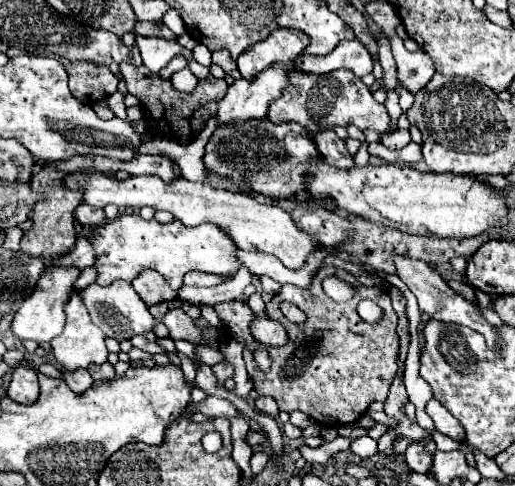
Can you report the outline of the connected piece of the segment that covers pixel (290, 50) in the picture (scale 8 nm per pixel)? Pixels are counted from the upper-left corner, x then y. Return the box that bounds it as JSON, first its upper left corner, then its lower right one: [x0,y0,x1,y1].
[236,27,310,77]

